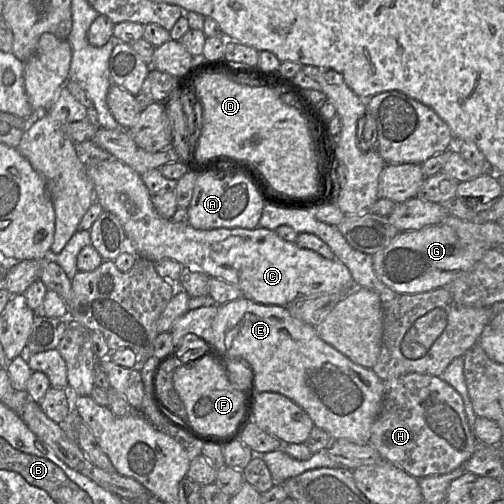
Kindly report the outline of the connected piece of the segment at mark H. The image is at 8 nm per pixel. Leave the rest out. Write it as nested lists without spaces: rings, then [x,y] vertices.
[[[409,373],[383,383],[382,406],[371,427],[368,442],[379,452],[382,459],[421,479],[450,473],[463,466],[474,454],[479,441],[468,424],[463,399],[451,385],[438,376],[420,373]]]

